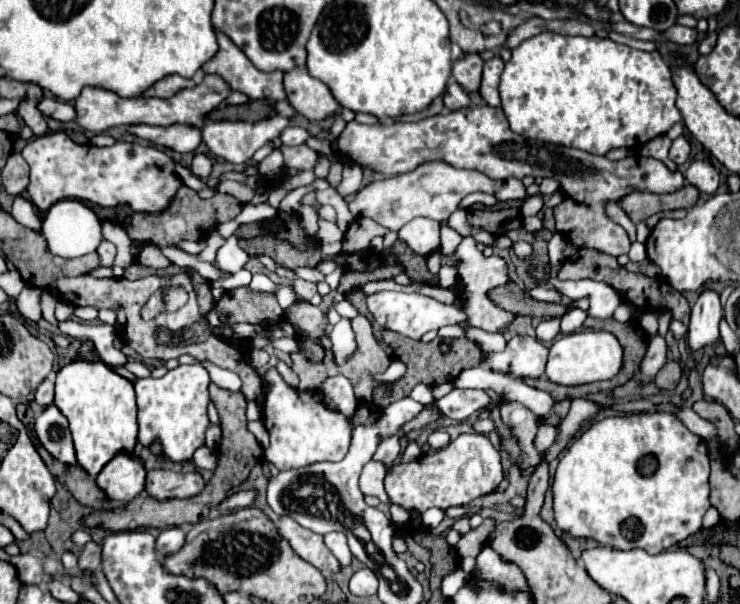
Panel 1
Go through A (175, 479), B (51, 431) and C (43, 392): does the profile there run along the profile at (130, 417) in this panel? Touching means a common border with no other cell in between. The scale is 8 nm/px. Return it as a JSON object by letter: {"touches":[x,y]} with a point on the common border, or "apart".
{"A":"apart","B":{"touches":[69,431]},"C":{"touches":[53,388]}}

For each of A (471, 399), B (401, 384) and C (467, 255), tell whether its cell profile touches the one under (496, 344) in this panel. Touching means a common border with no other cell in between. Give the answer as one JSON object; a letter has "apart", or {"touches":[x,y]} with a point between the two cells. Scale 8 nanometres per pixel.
{"A":"apart","B":{"touches":[475,343]},"C":{"touches":[482,329]}}

